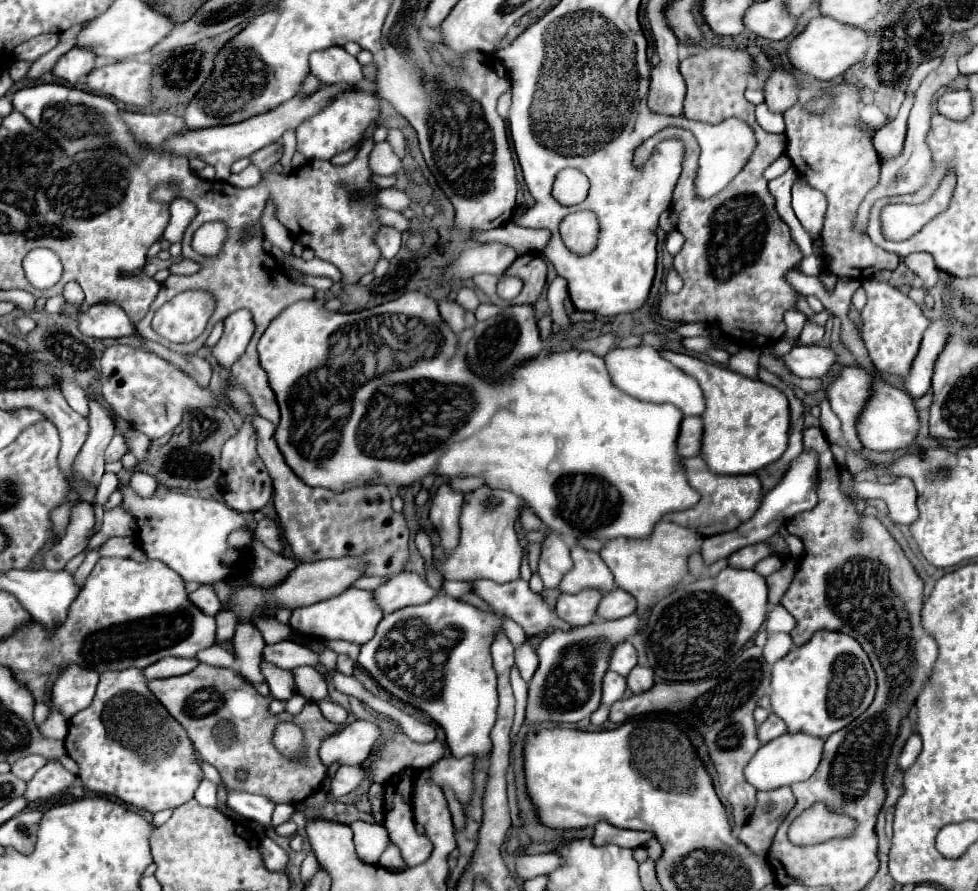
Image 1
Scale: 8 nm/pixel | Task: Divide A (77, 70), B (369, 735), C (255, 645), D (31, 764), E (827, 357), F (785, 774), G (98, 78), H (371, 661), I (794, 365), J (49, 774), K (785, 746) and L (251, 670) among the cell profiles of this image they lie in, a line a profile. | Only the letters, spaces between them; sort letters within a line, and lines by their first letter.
A
B
C L
D
E I
F K
G
H
J

